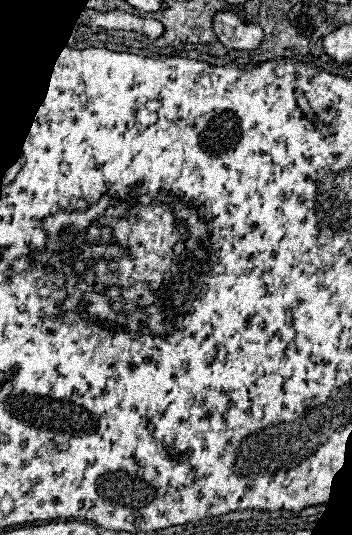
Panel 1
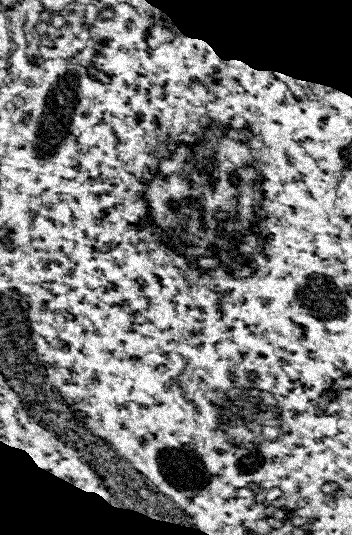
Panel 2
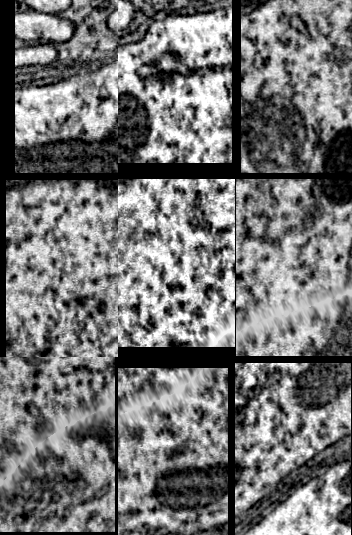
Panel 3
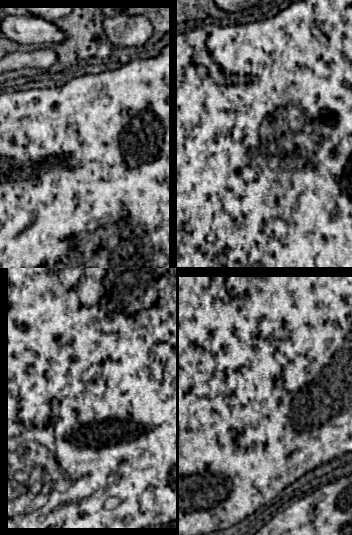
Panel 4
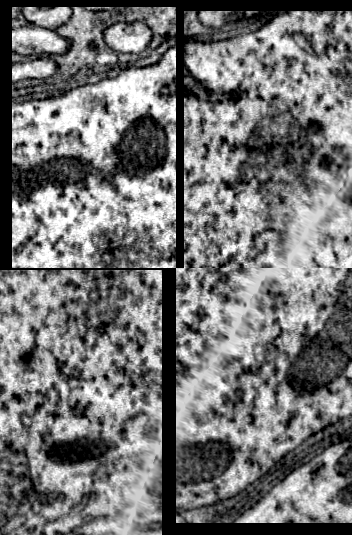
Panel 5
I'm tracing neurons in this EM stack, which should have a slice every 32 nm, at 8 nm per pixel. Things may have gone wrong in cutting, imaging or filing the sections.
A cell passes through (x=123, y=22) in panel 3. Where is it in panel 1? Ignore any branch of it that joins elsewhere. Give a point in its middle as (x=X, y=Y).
(x=231, y=32)

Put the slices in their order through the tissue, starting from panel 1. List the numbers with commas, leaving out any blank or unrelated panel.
1, 2, 4, 5, 3

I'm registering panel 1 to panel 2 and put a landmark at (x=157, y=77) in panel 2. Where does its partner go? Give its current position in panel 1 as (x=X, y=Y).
(x=9, y=316)

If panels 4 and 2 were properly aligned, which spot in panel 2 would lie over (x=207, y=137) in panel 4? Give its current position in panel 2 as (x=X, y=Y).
(x=285, y=343)

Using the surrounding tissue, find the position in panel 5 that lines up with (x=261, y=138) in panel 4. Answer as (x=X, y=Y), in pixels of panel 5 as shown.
(x=251, y=151)

